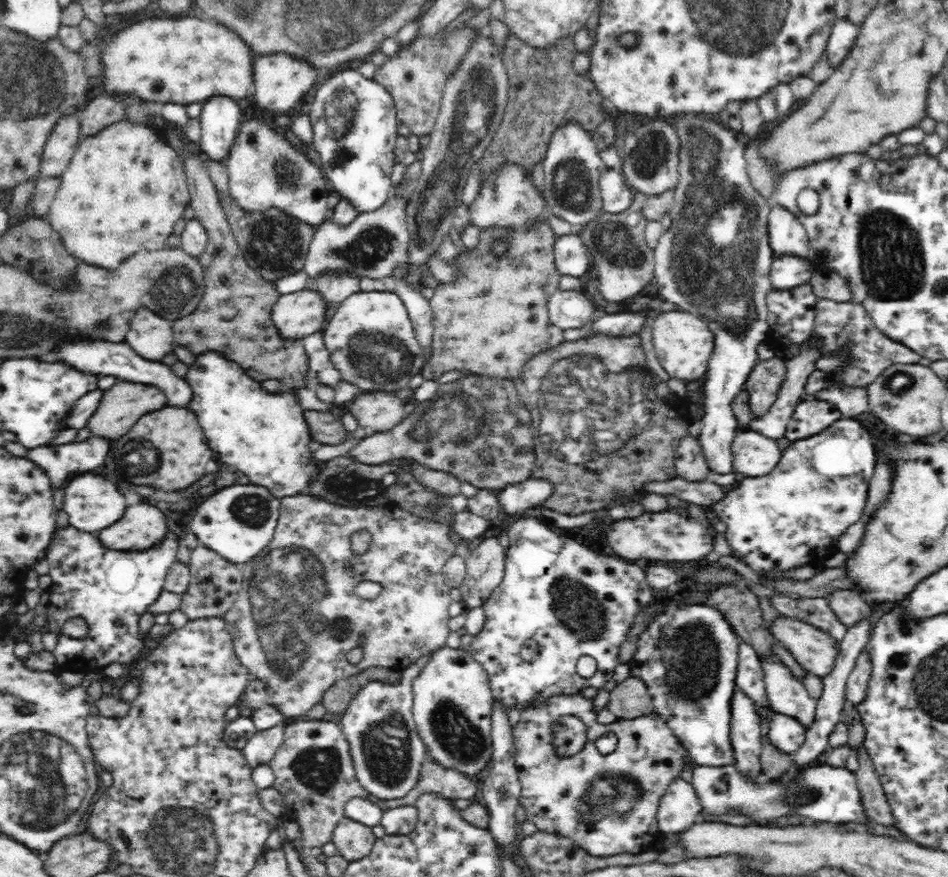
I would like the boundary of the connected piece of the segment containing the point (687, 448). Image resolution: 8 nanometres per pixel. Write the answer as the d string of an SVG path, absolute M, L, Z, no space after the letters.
M688 434L680 440L675 453L675 469L678 477L692 482L706 481L711 468L698 438Z

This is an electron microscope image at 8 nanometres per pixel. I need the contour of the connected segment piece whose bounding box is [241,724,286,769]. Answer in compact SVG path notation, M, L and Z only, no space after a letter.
M278 725L274 728L257 731L250 738L241 750L248 765L253 769L267 762L274 756L277 748L284 740L285 725Z

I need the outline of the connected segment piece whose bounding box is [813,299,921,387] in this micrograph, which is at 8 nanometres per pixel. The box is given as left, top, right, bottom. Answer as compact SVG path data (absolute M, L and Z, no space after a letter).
M820 299L815 304L815 336L821 336L823 356L838 348L849 348L851 364L841 375L831 376L834 382L840 382L850 387L862 387L875 381L879 374L893 364L918 364L921 356L908 348L887 337L874 325L865 308L858 302L836 302L835 300Z

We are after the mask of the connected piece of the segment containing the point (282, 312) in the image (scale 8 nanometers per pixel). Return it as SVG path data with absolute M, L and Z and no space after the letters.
M306 288L280 295L270 312L270 321L282 339L304 339L324 328L328 309L327 300L317 290Z

